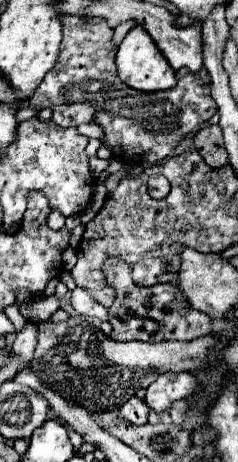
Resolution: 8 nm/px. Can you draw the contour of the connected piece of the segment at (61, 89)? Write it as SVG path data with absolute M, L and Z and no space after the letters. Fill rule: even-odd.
M60 16L64 38L60 44L60 54L56 66L46 74L44 82L36 88L34 96L26 102L20 102L24 108L42 106L54 110L54 122L62 128L80 126L82 122L96 122L106 132L106 144L112 154L128 164L150 166L160 164L164 158L170 158L178 142L196 130L200 124L208 122L216 114L216 102L210 96L210 76L202 68L200 72L190 72L186 68L178 70L178 84L164 92L138 92L134 88L126 88L116 74L116 48L112 44L112 28L104 18L76 18L76 16Z

